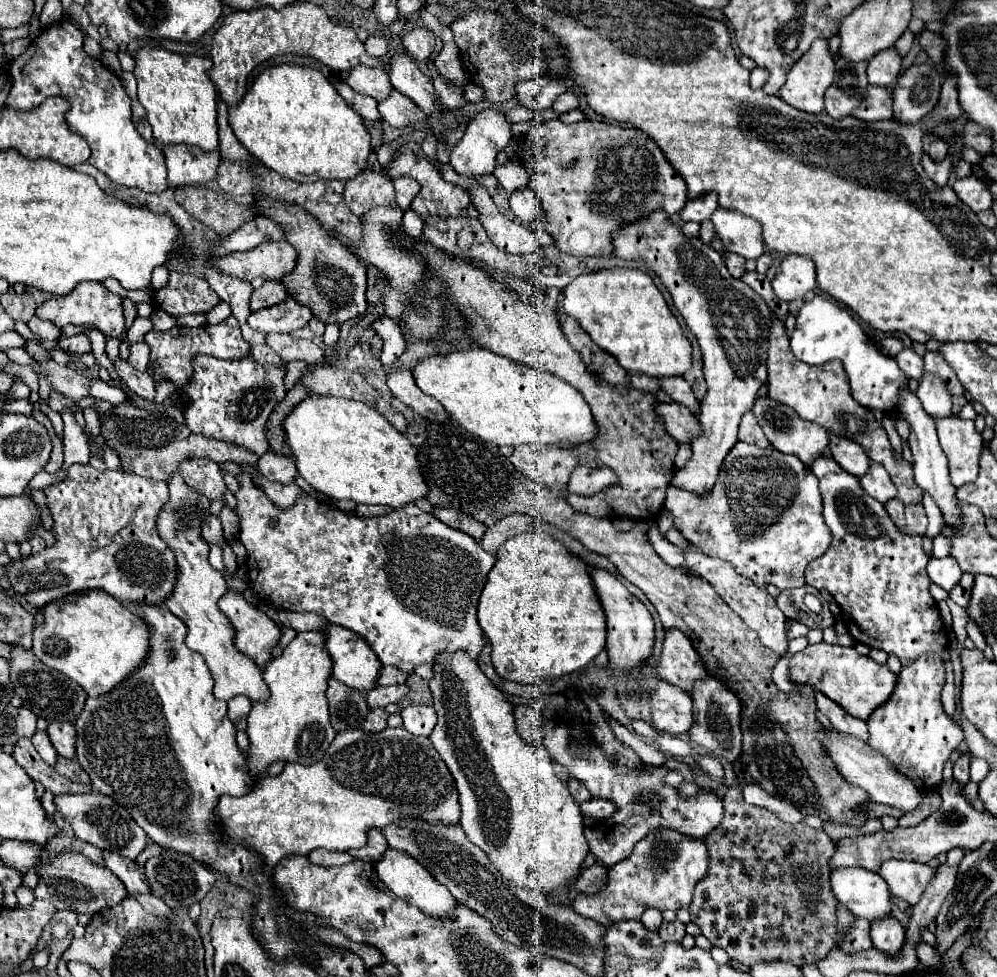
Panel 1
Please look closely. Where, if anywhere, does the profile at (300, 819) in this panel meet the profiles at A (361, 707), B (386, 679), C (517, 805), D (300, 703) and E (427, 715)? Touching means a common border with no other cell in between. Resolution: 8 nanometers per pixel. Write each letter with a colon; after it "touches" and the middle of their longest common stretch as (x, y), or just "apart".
A: touches (348, 730)
B: apart
C: touches (450, 773)
D: touches (315, 761)
E: touches (414, 733)

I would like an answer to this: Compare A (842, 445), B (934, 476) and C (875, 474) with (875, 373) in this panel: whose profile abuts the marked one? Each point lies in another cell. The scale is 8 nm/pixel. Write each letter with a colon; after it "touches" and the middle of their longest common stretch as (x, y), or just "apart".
A: apart
B: touches (898, 398)
C: apart

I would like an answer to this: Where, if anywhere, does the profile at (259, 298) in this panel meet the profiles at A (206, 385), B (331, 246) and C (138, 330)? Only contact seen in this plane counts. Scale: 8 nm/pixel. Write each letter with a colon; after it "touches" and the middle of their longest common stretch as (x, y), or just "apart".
A: apart
B: touches (285, 287)
C: apart

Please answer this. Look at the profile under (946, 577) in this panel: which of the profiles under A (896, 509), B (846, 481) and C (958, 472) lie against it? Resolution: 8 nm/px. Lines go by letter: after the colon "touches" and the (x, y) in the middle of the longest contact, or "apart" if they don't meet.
A: apart
B: touches (926, 570)
C: apart

